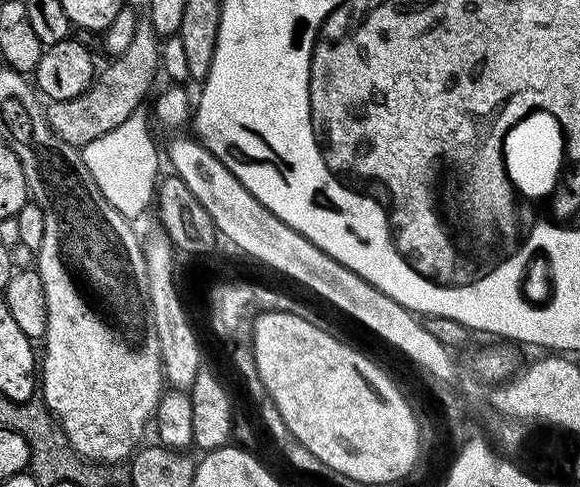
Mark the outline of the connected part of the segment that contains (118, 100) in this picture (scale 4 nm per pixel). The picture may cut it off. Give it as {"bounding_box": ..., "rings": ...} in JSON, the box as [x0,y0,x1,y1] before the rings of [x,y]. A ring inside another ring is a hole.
{"bounding_box":[45,20,160,148],"rings":[[[149,20],[139,21],[132,44],[128,44],[128,49],[111,62],[114,63],[103,70],[101,67],[100,73],[83,94],[72,96],[72,100],[51,101],[50,106],[45,107],[46,119],[60,140],[79,148],[87,146],[96,140],[96,136],[104,136],[104,132],[120,128],[124,120],[139,113],[138,105],[145,100],[154,77],[160,74],[160,39]]]}

